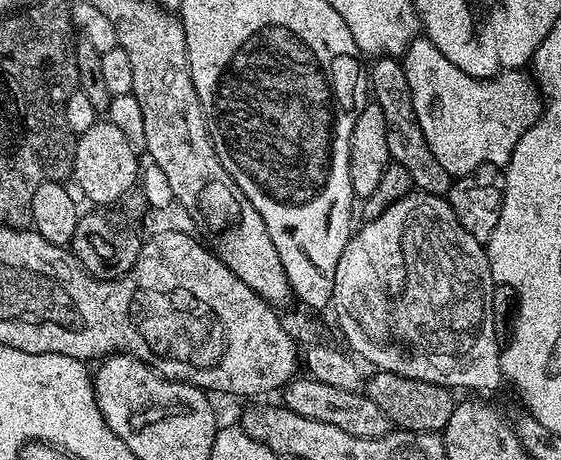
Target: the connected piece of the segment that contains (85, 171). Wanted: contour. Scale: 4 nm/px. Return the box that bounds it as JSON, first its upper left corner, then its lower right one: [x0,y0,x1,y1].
[77,119,142,207]

